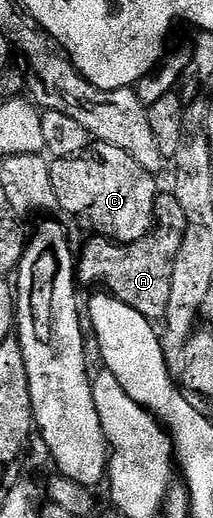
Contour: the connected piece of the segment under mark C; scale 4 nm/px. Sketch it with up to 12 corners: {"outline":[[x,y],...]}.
{"outline":[[99,143],[51,167],[53,201],[94,232],[153,229],[157,177]]}

